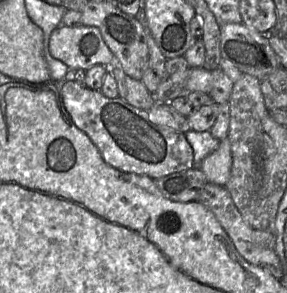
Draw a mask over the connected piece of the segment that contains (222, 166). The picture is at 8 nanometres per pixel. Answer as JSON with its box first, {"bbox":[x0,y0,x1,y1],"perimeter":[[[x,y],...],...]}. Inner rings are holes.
{"bbox":[199,137,232,187],"perimeter":[[[227,137],[220,140],[218,148],[205,157],[199,164],[200,170],[209,183],[225,187],[232,167],[230,142]]]}

